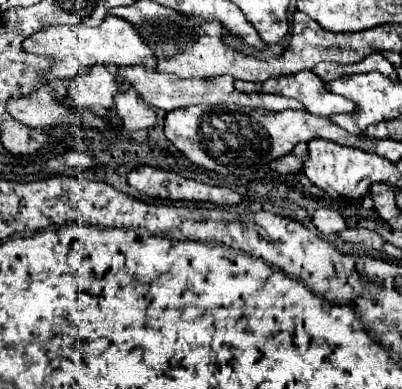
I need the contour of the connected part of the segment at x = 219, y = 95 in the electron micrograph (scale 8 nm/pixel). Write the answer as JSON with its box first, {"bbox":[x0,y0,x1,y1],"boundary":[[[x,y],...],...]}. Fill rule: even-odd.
{"bbox":[118,66,240,110],"boundary":[[[140,66],[134,68],[118,68],[118,76],[132,82],[132,86],[140,92],[146,104],[160,110],[176,110],[190,104],[240,104],[240,92],[234,88],[232,76],[214,76],[214,78],[192,78],[184,80],[180,76],[160,74],[156,70],[146,70]]]}

